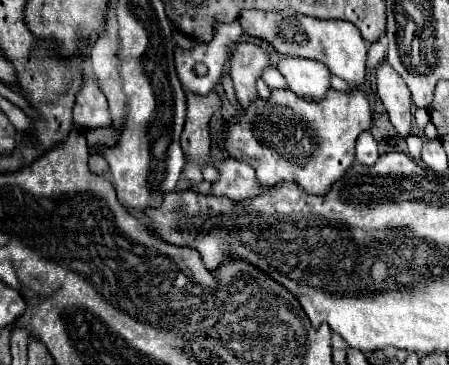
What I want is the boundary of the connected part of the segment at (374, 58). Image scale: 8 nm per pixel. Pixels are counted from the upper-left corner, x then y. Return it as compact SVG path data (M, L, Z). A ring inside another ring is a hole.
M380 41L371 44L367 54L367 64L370 68L375 68L385 57L387 46Z

